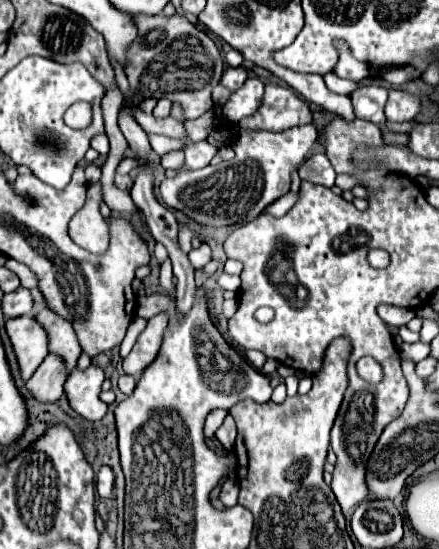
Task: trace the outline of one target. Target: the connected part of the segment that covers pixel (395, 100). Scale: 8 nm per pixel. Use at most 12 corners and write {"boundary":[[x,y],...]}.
{"boundary":[[389,88],[385,118],[411,122],[419,112],[419,98]]}

